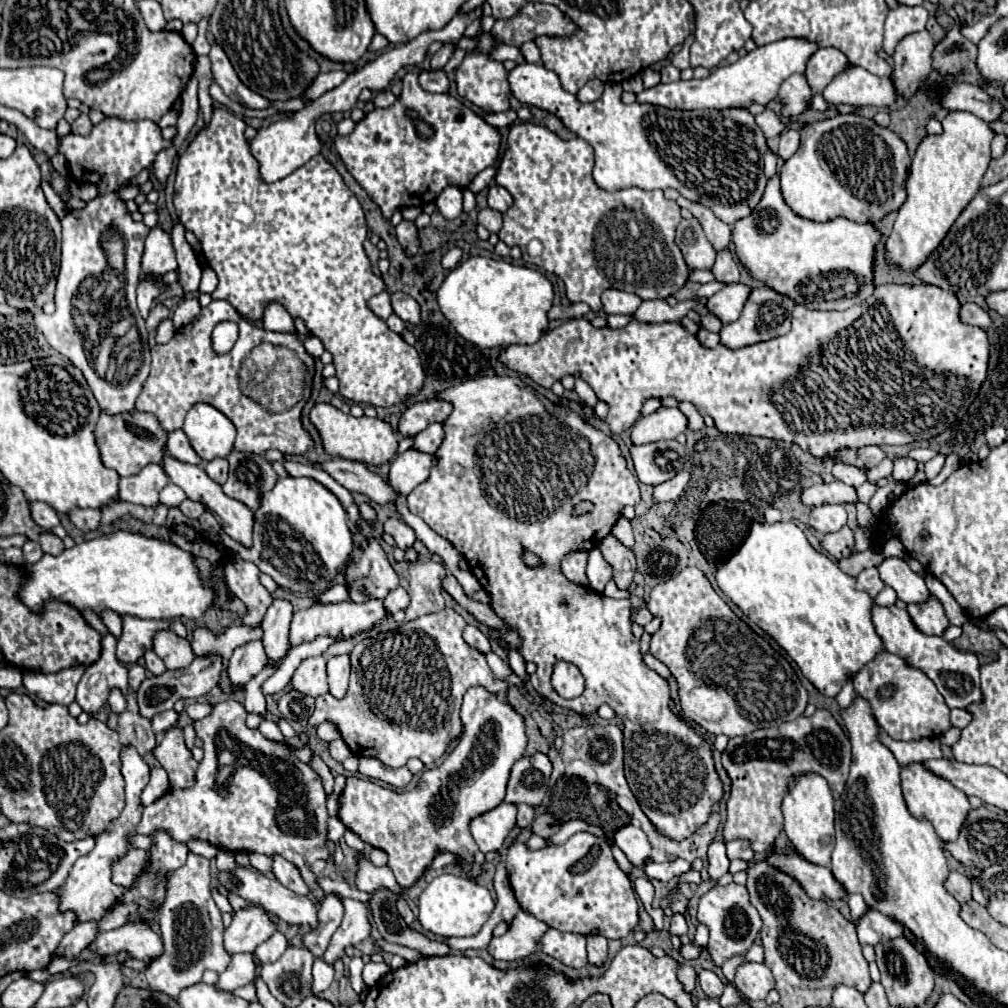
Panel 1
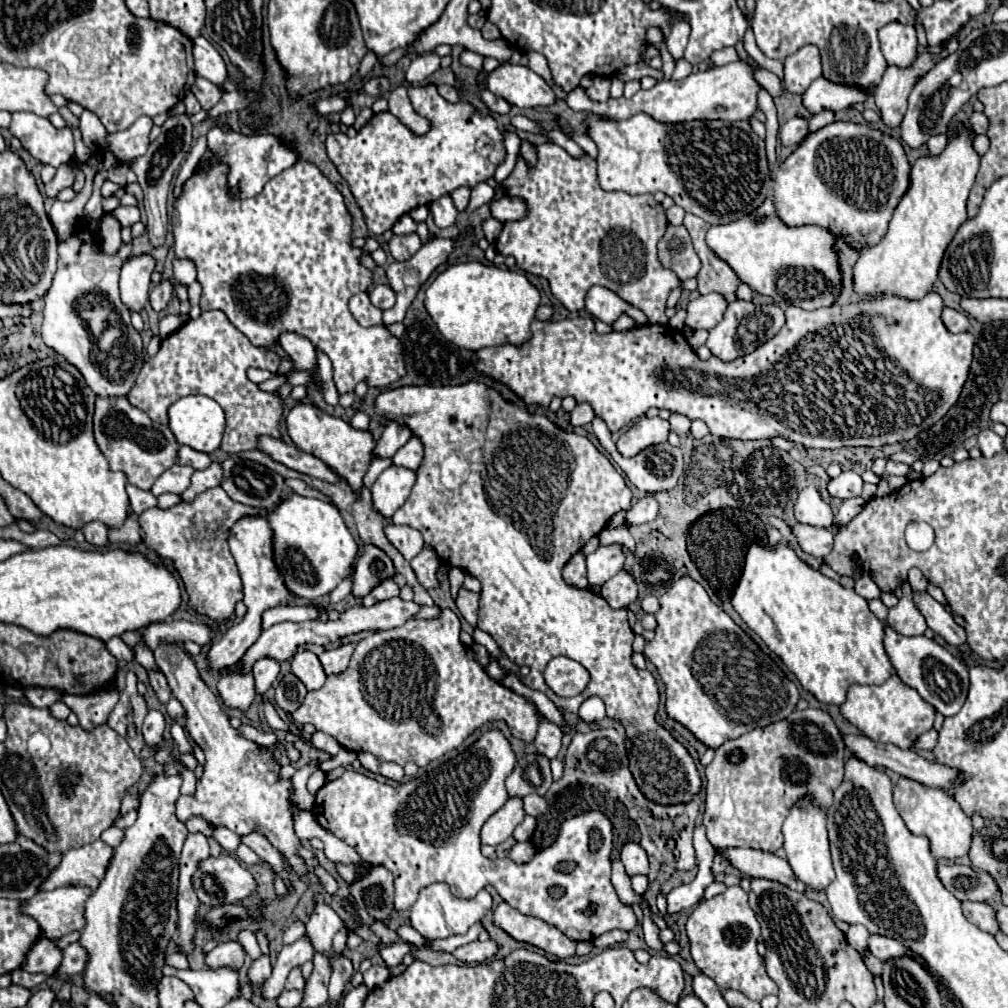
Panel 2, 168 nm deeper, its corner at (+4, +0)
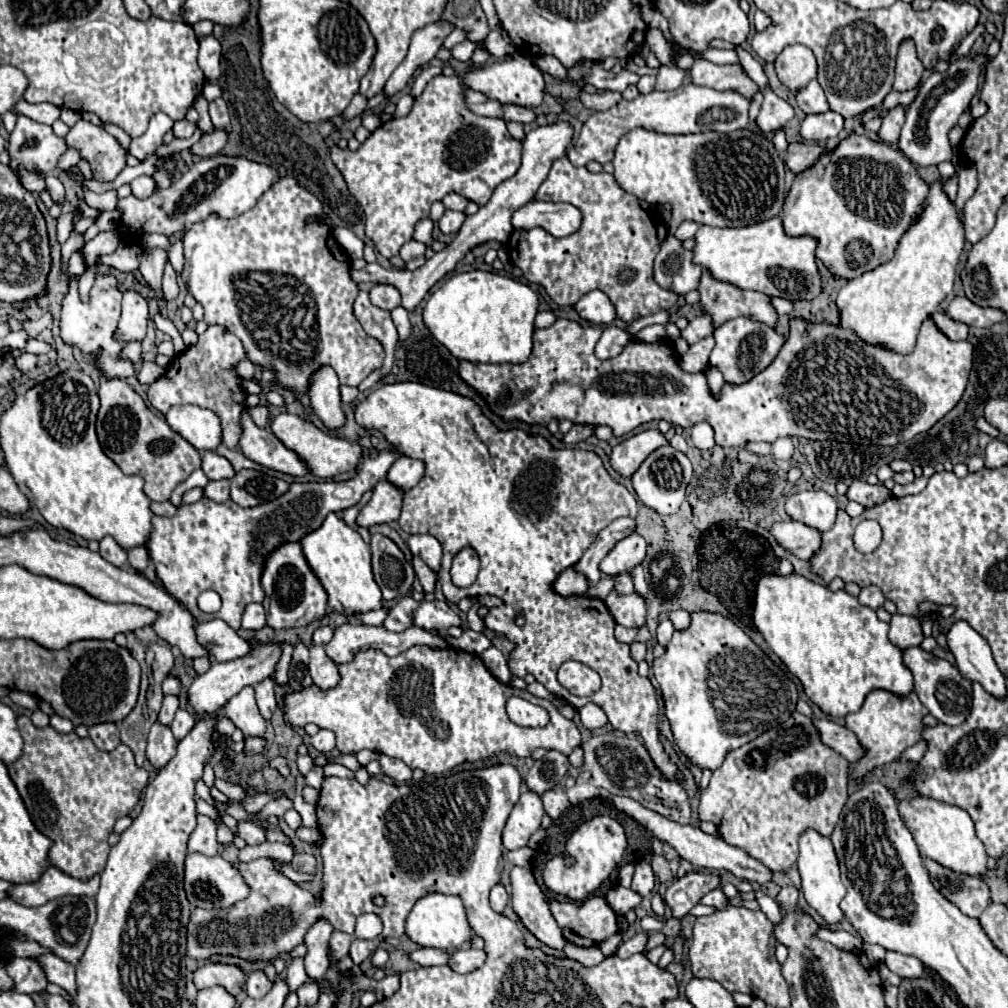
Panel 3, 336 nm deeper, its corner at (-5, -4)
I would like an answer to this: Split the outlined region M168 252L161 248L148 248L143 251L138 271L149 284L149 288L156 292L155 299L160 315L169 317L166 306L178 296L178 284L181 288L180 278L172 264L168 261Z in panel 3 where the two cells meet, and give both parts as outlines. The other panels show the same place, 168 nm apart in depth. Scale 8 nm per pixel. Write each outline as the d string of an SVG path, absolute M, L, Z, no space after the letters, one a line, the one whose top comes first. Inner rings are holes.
M148 248L143 251L138 271L149 284L149 288L156 292L155 299L158 304L160 315L164 318L169 317L166 313L166 306L169 302L165 300L163 293L163 273L168 258L168 252L161 248Z
M166 259L166 264L164 268L164 273L163 273L163 293L164 293L164 298L166 301L169 303L172 303L172 300L178 296L178 284L180 285L181 288L181 282L180 278L177 275L176 271L174 268L172 268L172 264L170 264L170 261Z

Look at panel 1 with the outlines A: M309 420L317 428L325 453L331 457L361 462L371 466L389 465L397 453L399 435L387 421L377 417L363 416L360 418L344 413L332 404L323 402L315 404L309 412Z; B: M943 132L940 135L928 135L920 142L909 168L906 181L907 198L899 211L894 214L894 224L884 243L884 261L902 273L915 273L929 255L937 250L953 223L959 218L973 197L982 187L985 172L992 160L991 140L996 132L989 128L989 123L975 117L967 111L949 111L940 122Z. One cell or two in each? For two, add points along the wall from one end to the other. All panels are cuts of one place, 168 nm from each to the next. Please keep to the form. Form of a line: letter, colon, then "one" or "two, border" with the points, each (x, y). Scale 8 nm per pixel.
A: one
B: one

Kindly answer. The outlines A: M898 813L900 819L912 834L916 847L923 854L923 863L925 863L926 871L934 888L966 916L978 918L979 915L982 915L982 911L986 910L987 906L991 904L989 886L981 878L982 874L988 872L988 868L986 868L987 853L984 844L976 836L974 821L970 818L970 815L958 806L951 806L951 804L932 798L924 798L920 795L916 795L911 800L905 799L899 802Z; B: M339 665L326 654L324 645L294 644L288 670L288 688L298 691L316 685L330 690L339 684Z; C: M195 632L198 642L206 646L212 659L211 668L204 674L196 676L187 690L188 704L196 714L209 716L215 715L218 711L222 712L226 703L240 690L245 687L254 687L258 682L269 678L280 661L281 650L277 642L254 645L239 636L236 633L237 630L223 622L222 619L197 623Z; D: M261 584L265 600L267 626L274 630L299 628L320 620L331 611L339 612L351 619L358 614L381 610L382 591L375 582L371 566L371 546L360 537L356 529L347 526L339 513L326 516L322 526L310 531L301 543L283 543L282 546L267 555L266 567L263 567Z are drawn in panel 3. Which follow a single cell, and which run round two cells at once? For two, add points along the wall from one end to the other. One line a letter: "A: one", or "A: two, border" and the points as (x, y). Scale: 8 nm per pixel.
A: two, border (923, 857), (929, 857), (957, 873), (980, 878)
B: two, border (309, 645), (307, 668), (313, 684)
C: two, border (252, 643), (249, 652), (242, 657), (226, 661), (212, 660)
D: two, border (301, 543), (302, 555), (325, 590), (327, 605), (330, 611)

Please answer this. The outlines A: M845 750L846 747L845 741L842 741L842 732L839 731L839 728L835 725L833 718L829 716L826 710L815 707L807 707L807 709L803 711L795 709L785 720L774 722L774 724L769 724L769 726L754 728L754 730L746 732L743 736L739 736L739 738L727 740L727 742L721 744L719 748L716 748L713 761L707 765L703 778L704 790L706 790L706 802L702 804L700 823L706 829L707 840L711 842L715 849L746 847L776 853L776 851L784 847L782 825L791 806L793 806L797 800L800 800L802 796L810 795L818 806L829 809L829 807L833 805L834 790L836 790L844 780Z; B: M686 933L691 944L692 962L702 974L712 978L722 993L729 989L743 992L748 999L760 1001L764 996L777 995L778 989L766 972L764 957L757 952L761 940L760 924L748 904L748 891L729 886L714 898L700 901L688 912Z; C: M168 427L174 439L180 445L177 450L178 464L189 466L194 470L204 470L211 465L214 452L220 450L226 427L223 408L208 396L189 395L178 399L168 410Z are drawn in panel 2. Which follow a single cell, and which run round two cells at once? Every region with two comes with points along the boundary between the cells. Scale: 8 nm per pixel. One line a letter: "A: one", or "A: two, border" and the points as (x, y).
A: one
B: one
C: two, border (180, 445), (188, 445), (213, 456)

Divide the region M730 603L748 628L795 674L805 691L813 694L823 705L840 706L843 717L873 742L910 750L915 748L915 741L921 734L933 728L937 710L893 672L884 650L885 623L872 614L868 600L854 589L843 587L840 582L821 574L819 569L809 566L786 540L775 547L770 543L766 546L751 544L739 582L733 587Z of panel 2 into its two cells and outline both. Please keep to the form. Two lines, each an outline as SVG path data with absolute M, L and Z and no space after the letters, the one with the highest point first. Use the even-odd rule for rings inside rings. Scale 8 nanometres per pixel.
M786 540L773 547L751 544L739 582L733 587L730 603L749 629L763 640L767 648L777 654L805 691L810 692L823 705L840 706L846 700L852 684L878 685L892 676L891 661L884 650L884 622L872 614L868 600L852 588L845 588L809 566L797 556Z
M894 672L882 684L854 683L849 686L846 700L840 709L843 717L854 724L862 735L873 742L894 744L901 750L914 749L917 738L933 728L935 715L938 713L933 705L917 693L917 690L907 686Z

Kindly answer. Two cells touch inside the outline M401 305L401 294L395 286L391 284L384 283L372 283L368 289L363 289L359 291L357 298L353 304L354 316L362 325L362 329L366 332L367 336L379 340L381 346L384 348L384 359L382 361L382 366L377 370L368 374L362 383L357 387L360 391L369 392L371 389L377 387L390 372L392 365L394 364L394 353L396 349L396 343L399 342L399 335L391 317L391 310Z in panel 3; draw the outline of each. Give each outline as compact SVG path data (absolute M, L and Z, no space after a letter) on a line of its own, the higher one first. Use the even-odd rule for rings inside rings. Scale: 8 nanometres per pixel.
M372 283L369 288L369 297L372 304L382 310L391 311L401 305L401 294L395 286L384 283Z
M368 289L359 291L353 304L354 316L362 325L367 336L379 340L384 348L384 359L382 366L368 374L362 383L357 387L360 391L369 392L377 387L390 372L394 364L394 353L396 343L399 342L399 335L391 317L391 311L382 310L372 304Z

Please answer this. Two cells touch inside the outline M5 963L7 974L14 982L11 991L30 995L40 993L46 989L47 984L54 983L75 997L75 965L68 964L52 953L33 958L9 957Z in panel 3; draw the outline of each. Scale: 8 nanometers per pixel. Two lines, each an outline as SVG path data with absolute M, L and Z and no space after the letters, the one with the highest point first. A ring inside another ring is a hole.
M40 954L33 956L41 963L42 970L45 970L45 976L49 983L54 983L57 986L64 988L72 997L76 994L76 968L75 965L54 956L54 954Z
M27 956L9 957L5 963L7 974L14 982L11 991L30 995L44 991L49 984L45 970L42 970L37 959Z

